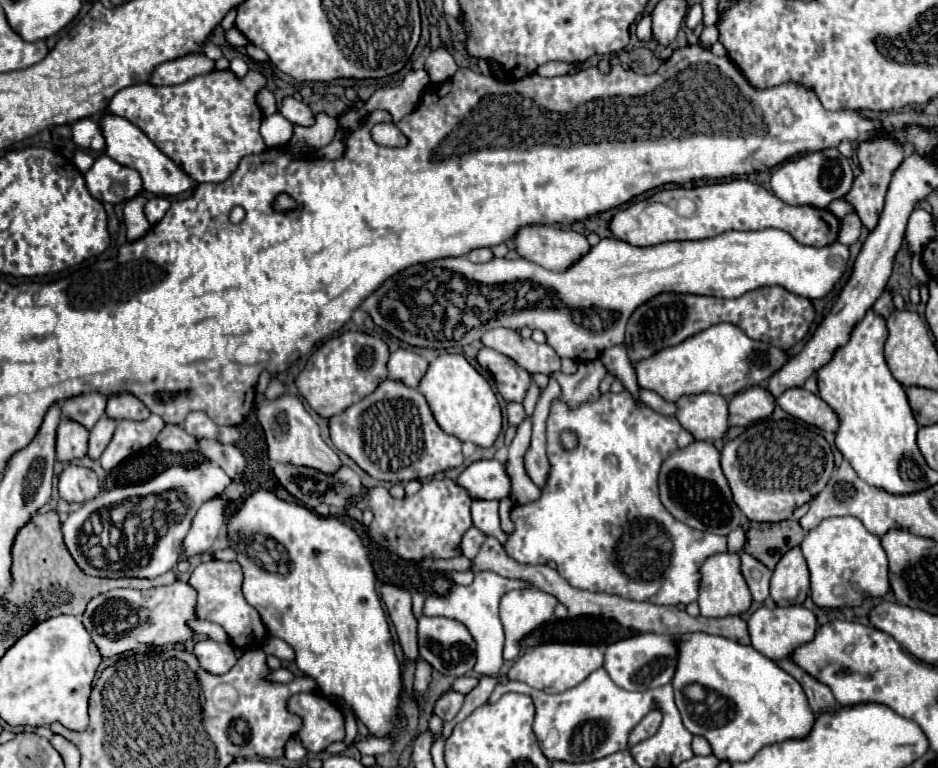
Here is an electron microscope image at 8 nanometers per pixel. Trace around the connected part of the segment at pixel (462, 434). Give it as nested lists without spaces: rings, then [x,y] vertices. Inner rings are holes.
[[[441,354],[437,356],[421,384],[419,392],[427,398],[429,408],[443,428],[443,432],[457,436],[461,442],[473,442],[477,446],[491,446],[501,432],[501,408],[489,382],[467,362],[463,354]]]

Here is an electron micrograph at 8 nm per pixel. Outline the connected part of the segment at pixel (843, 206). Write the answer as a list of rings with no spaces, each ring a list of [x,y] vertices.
[[[835,200],[835,202],[831,202],[829,206],[827,206],[827,210],[829,212],[833,212],[839,220],[845,216],[845,214],[849,214],[849,212],[853,212],[853,208],[845,202],[845,200]]]

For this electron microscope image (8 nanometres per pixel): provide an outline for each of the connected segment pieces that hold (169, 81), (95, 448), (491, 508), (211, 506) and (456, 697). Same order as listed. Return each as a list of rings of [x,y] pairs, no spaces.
[[[187,54],[183,58],[159,64],[153,70],[149,84],[153,84],[153,86],[175,86],[175,84],[183,84],[183,82],[187,82],[199,74],[209,74],[213,68],[215,68],[213,60],[209,60],[205,54]]]
[[[103,416],[103,418],[93,426],[91,436],[89,436],[89,452],[87,452],[87,456],[89,456],[91,460],[99,460],[99,458],[101,458],[103,450],[107,448],[107,444],[109,444],[111,438],[113,438],[115,426],[117,426],[117,422],[111,420],[111,418],[107,418],[107,416]]]
[[[473,500],[471,506],[471,516],[473,516],[473,526],[483,530],[487,536],[495,536],[504,544],[507,534],[501,530],[499,517],[499,500]]]
[[[231,482],[225,492],[221,492],[217,498],[205,502],[199,508],[199,512],[191,524],[191,530],[183,540],[183,552],[187,558],[199,556],[213,546],[217,536],[225,528],[227,504],[237,500],[241,494],[243,494],[243,484]]]
[[[451,691],[439,697],[433,707],[434,713],[443,721],[449,721],[463,706],[465,696],[459,692]]]

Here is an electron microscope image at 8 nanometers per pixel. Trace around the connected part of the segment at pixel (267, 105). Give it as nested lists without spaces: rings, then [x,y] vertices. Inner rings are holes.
[[[261,88],[261,90],[257,92],[257,104],[259,104],[259,108],[261,108],[261,112],[263,112],[265,116],[277,112],[275,96],[273,96],[273,92],[269,92],[267,88]]]

